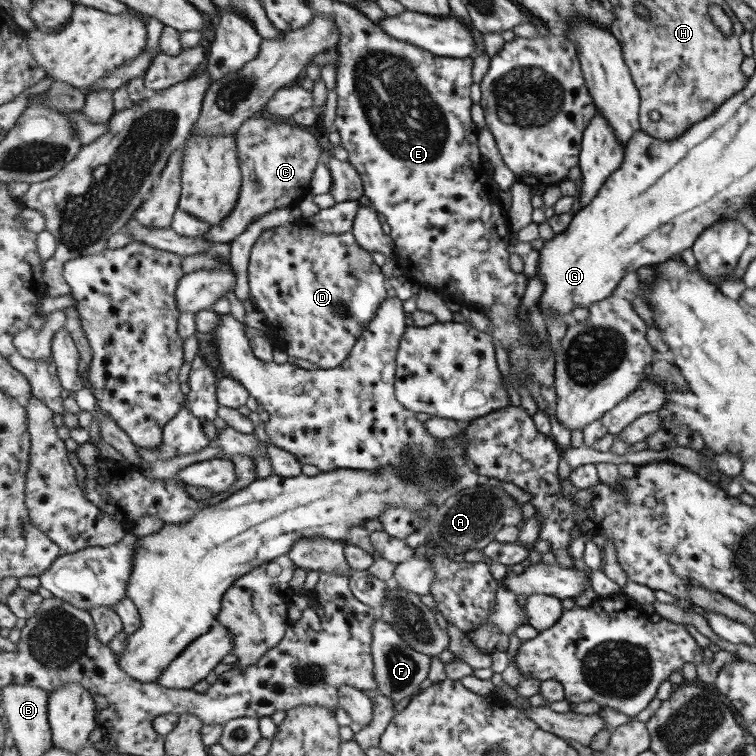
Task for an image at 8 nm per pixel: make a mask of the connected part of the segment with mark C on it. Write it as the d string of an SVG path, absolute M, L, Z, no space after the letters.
M256 116L245 122L235 134L238 145L239 160L242 163L242 194L236 209L221 223L211 227L205 238L217 243L231 243L243 234L255 216L274 212L275 209L286 209L293 206L298 209L305 196L311 193L310 185L318 169L322 149L314 134L291 121L283 122L270 116Z

